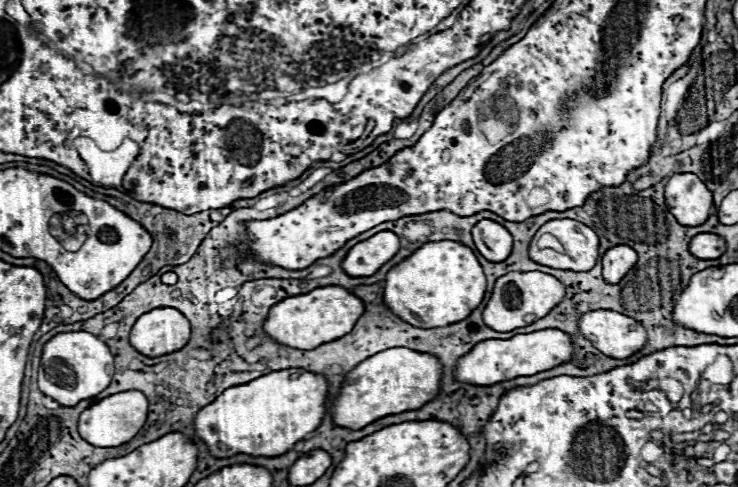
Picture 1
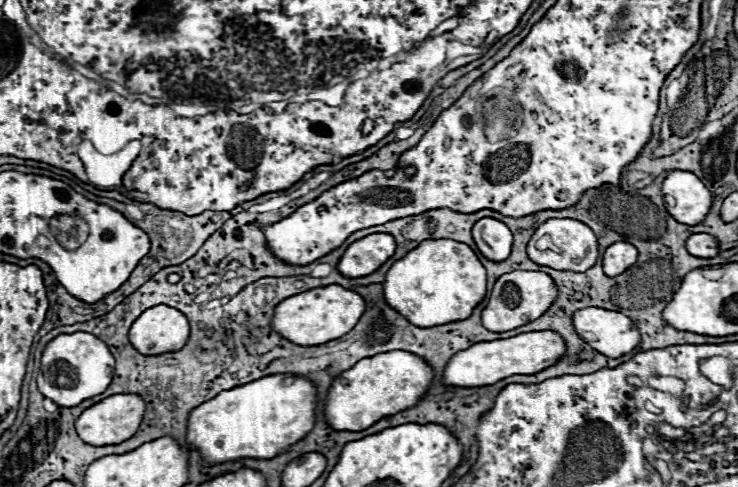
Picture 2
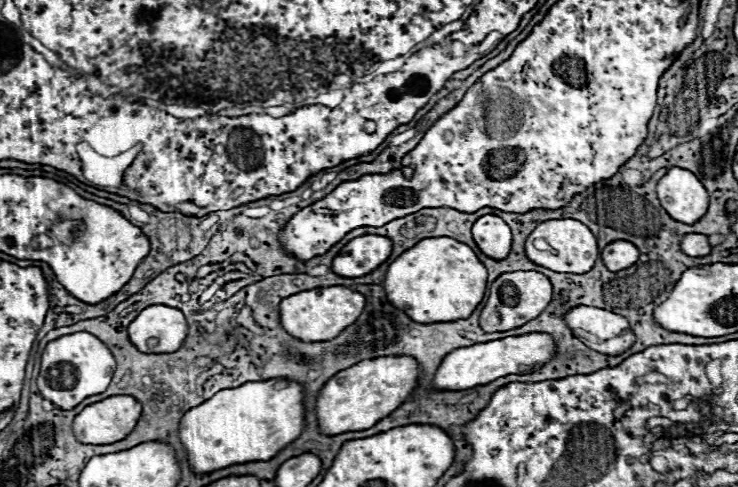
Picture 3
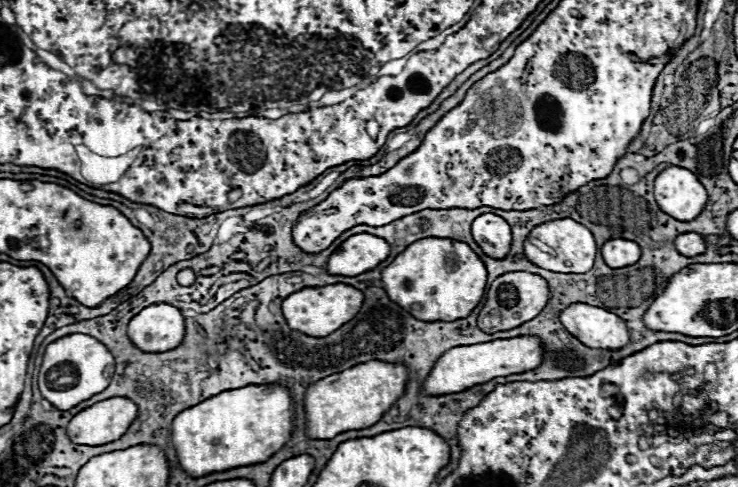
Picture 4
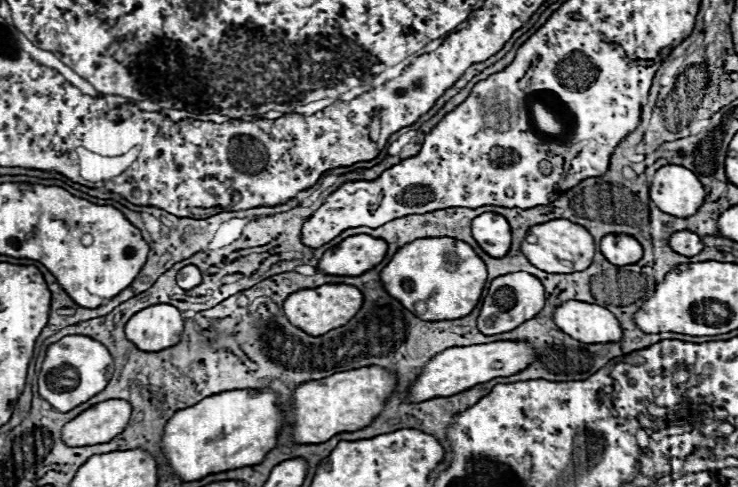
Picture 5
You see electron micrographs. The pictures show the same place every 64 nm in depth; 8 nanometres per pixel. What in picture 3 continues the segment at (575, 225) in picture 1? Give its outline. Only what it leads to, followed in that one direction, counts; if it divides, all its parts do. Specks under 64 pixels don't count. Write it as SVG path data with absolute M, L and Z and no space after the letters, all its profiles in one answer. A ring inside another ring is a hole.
M560 218L560 220L542 222L540 226L536 226L536 230L526 240L526 254L528 254L528 258L534 264L544 266L548 270L554 270L554 272L570 272L570 274L584 274L584 272L588 272L594 266L594 262L598 258L598 246L596 246L596 238L588 230L588 226L584 226L584 224L580 224L578 220L572 220L572 218ZM536 238L546 238L548 244L558 254L550 254L548 258L544 258L544 252L536 250L534 244L532 244Z

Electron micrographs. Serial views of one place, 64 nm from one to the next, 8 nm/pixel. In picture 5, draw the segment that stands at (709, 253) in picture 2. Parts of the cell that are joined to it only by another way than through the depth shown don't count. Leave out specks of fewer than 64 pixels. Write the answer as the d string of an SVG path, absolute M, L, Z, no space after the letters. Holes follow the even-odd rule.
M682 230L682 232L674 232L670 236L670 246L674 252L682 254L682 256L694 256L694 254L700 254L704 244L700 240L698 234L694 232L688 232L688 230Z

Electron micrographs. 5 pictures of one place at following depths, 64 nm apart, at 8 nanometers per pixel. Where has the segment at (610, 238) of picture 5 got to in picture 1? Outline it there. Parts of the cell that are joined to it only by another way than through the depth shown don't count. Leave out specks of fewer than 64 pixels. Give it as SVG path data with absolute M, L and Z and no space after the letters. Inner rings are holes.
M614 246L602 256L602 276L608 284L618 284L636 264L638 254L630 246Z

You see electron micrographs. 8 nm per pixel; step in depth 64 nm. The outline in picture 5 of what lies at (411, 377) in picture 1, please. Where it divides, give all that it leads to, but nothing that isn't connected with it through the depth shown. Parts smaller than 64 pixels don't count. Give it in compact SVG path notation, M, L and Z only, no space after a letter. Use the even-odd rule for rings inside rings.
M354 368L322 380L304 382L294 390L294 440L298 444L320 444L340 432L354 432L372 424L398 384L396 374L384 368Z

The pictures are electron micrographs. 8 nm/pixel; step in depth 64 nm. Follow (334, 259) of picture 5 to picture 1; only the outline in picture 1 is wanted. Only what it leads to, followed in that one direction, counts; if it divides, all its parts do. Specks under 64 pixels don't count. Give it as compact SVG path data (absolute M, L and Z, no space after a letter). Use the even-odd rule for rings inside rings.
M378 232L364 242L358 242L346 254L342 268L350 276L372 276L400 250L400 240L394 232Z

